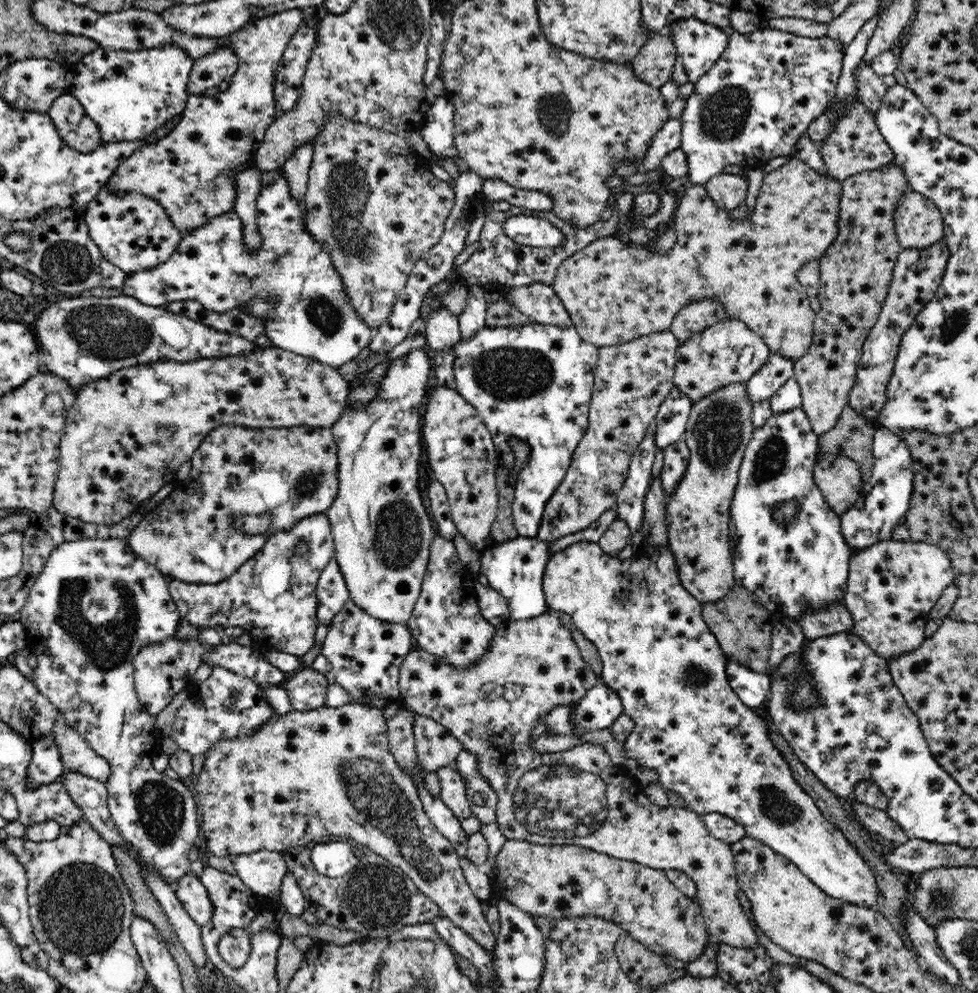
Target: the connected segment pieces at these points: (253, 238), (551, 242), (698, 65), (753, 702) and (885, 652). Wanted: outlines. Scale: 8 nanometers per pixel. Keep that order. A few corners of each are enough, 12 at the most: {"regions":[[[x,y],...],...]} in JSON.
{"regions":[[[244,168],[235,176],[234,211],[242,219],[244,244],[260,250],[256,214],[261,171]],[[510,216],[508,238],[521,245],[558,248],[560,228],[540,216]],[[696,18],[666,27],[676,47],[671,80],[695,84],[729,42]],[[728,659],[726,674],[734,693],[755,710],[769,699],[772,682]],[[926,541],[852,552],[843,603],[858,635],[894,660],[927,637],[955,582]]]}

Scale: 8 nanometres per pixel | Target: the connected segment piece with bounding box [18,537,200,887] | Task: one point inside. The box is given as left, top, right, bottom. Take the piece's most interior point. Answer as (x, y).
(95, 604)

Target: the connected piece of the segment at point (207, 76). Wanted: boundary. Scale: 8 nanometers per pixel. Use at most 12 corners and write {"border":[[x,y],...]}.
{"border":[[229,44],[194,60],[190,95],[215,91],[237,72]]}

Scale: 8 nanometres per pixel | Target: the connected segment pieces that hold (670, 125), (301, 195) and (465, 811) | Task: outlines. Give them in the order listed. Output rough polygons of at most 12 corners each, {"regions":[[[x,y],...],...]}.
{"regions":[[[680,119],[668,120],[654,134],[642,162],[648,172],[680,148]],[[311,144],[290,154],[282,166],[290,193],[304,201]],[[454,766],[438,768],[439,798],[460,820],[473,816]]]}

